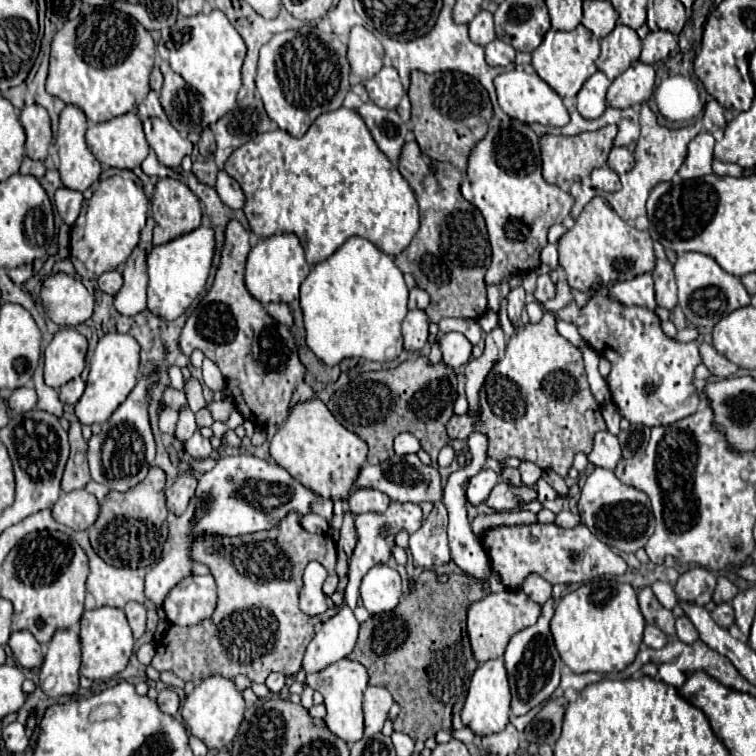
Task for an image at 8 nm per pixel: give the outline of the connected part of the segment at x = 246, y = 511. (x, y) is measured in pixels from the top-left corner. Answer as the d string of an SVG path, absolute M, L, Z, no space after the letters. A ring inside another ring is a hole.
M231 454L219 458L215 468L201 474L197 490L181 516L169 520L169 548L145 576L145 598L151 608L161 608L167 592L183 578L191 576L191 544L199 536L243 536L273 528L287 512L309 512L317 496L299 484L285 468L265 462L253 454Z

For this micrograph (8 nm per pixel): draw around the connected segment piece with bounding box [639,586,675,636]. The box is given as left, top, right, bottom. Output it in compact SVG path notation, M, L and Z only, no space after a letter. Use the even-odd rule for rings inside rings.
M645 586L639 592L639 608L641 608L641 614L647 624L655 624L667 636L675 634L675 616L671 614L671 610L667 610L665 606L659 604L655 594L651 592L651 586Z

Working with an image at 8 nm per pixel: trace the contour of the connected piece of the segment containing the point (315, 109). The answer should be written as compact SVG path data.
M315 26L305 28L309 28L309 32L299 28L275 34L259 52L255 76L269 118L291 136L303 136L319 114L341 108L343 98L351 88L351 68L345 56L347 44L343 44L333 32L323 32Z

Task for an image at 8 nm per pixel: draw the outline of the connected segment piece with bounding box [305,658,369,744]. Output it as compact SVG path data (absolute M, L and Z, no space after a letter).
M347 658L327 666L325 670L321 670L317 674L309 674L305 678L307 686L311 686L313 690L319 690L325 696L325 706L327 706L325 724L329 726L329 730L335 736L343 738L347 744L353 744L353 742L363 738L363 710L361 710L361 702L363 702L363 692L367 688L367 682L369 682L367 668L363 664L347 660Z

